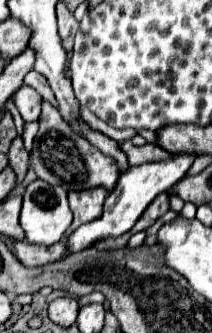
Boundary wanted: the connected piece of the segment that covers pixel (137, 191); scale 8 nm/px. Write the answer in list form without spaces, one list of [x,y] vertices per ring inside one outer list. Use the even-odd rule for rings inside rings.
[[[177,154],[177,156],[171,156],[171,158],[161,160],[161,162],[149,162],[149,164],[141,164],[141,166],[133,166],[133,168],[125,170],[117,182],[117,188],[105,200],[103,216],[95,222],[89,222],[89,224],[77,228],[77,232],[73,232],[73,236],[69,236],[65,240],[65,244],[69,244],[69,250],[81,252],[81,250],[93,246],[101,238],[121,236],[121,234],[129,232],[133,228],[133,224],[137,222],[137,218],[143,214],[143,210],[151,204],[151,200],[155,196],[159,196],[161,192],[167,192],[173,184],[177,184],[177,180],[185,178],[193,160],[195,160],[195,156]]]

